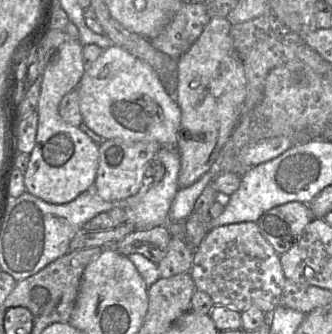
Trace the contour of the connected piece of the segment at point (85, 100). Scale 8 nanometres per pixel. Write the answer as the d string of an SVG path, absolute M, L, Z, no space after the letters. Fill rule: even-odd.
M111 44L87 67L76 87L83 123L104 139L157 142L177 149L181 110L156 72L125 49Z

